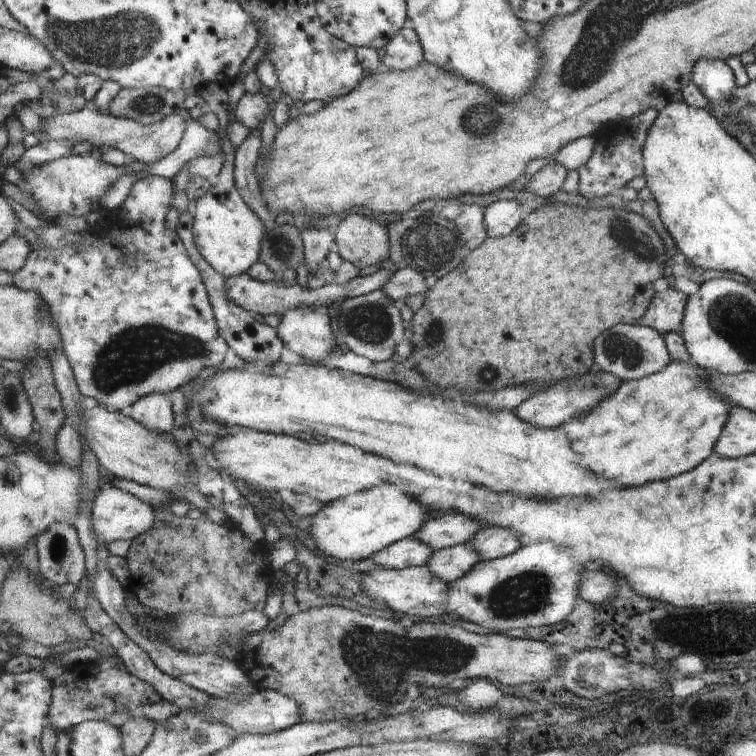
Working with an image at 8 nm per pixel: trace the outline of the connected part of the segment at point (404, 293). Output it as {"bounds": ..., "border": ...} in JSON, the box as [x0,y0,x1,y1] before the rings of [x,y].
{"bounds":[380,266,428,305],"border":[[[406,266],[403,269],[396,269],[380,290],[384,291],[395,304],[402,305],[406,297],[426,295],[428,288],[425,276]]]}

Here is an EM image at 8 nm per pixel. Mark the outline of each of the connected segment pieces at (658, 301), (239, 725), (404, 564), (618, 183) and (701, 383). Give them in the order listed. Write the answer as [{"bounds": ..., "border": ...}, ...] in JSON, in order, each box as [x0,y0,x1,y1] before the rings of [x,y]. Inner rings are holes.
[{"bounds":[636,287,687,336],"border":[[[669,287],[656,294],[651,308],[636,324],[652,327],[663,336],[668,333],[680,335],[686,303],[687,296],[683,292]]]},{"bounds":[200,689,300,735],"border":[[[258,689],[246,701],[240,702],[212,697],[209,706],[200,712],[214,717],[217,721],[229,724],[238,735],[244,733],[267,735],[286,730],[300,722],[297,702],[283,693],[273,690]]]},{"bounds":[372,537,434,569],"border":[[[406,537],[379,550],[372,556],[374,566],[389,569],[407,569],[426,565],[434,551],[416,537]]]},{"bounds":[577,109,657,200],"border":[[[648,109],[631,118],[626,128],[616,132],[614,146],[610,146],[609,149],[606,148],[604,142],[598,142],[598,138],[596,138],[596,143],[588,162],[584,166],[577,168],[579,172],[578,192],[580,192],[582,198],[593,200],[605,197],[610,190],[626,187],[626,184],[633,178],[645,175],[645,170],[643,169],[643,144],[657,116],[656,110]]]},{"bounds":[557,361,731,486],"border":[[[671,361],[666,368],[640,380],[622,381],[618,390],[600,401],[594,409],[582,417],[574,417],[557,426],[564,436],[564,444],[574,444],[580,452],[585,469],[592,469],[622,486],[646,485],[649,482],[668,480],[687,473],[702,464],[715,452],[715,445],[730,416],[731,403],[715,390],[714,370],[699,367],[692,362]]]}]

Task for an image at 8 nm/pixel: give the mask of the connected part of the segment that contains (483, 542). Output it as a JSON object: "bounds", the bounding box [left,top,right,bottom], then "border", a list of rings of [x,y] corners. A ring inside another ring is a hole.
{"bounds":[470,527,522,561],"border":[[[484,527],[470,542],[484,561],[507,557],[522,546],[515,531],[504,527]]]}

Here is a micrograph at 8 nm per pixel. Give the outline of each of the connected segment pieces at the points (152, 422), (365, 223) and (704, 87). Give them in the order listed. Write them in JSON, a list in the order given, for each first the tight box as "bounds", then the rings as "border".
[{"bounds":[130,393,177,433],"border":[[[167,393],[144,396],[132,406],[130,414],[138,422],[159,433],[172,433],[174,426],[177,425],[172,397]]]},{"bounds":[334,215,390,270],"border":[[[349,215],[342,218],[334,235],[334,249],[344,261],[352,262],[358,270],[376,266],[388,260],[390,234],[369,217]]]},{"bounds":[692,59,736,105],"border":[[[722,59],[700,62],[696,66],[692,84],[696,85],[702,94],[713,105],[719,105],[726,101],[728,97],[734,96],[736,90],[735,76],[732,69]]]}]

